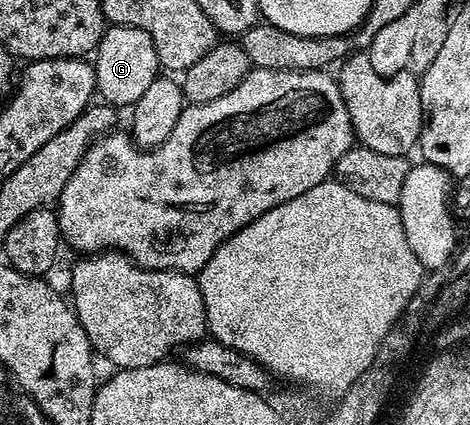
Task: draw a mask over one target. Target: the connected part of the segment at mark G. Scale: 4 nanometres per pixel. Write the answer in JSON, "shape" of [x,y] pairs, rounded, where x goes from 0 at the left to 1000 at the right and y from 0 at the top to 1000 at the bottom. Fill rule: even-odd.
{"shape":[[[232,59],[221,73],[217,94],[200,120],[204,158],[204,221],[228,247],[249,254],[277,254],[302,224],[311,207],[328,198],[345,158],[336,141],[336,122],[328,122],[328,94],[319,94],[319,75],[302,75],[302,66]]]}

